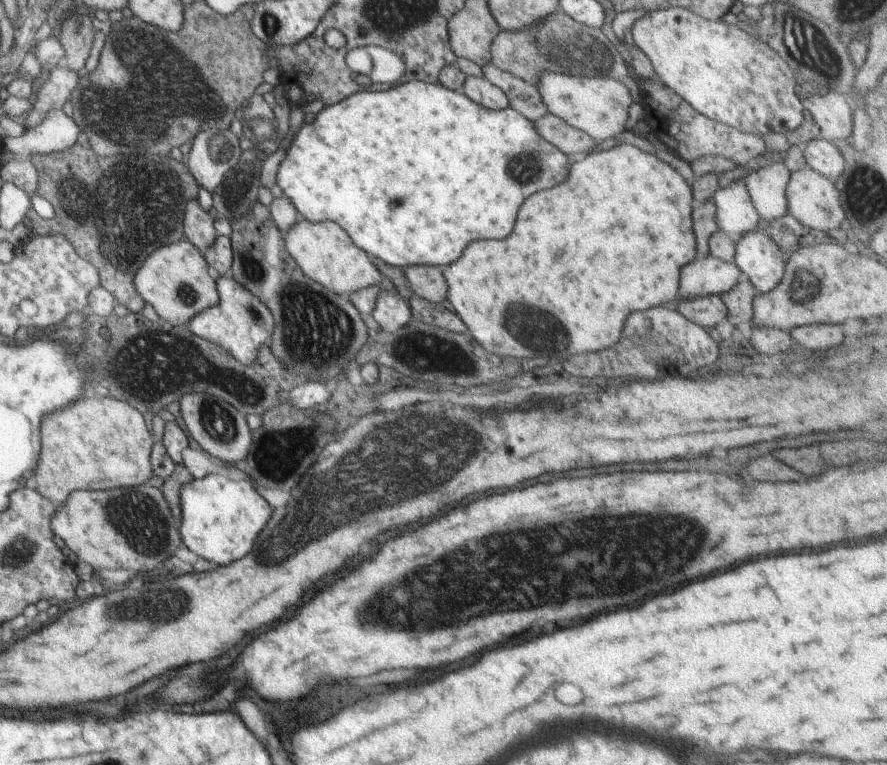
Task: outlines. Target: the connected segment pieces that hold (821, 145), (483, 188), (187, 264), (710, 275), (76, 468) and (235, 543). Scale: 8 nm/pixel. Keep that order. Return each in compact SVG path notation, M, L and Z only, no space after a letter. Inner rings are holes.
M820 137L808 141L802 146L802 151L808 168L819 172L833 183L842 174L848 157L835 144Z
M413 79L389 87L363 88L332 106L324 107L312 124L304 123L296 133L286 158L279 166L277 184L282 188L283 194L292 201L301 218L308 219L311 223L336 222L348 233L352 242L370 256L378 257L386 264L403 270L414 265L436 265L445 268L462 256L464 246L468 246L472 240L504 240L512 232L516 212L522 202L534 192L548 190L566 179L572 159L540 136L535 124L516 112L516 109L510 106L502 110L487 109L470 100L465 94L446 88L440 82Z
M184 239L152 252L136 276L133 276L133 286L142 300L154 308L160 319L172 326L180 326L188 324L199 312L217 305L219 294L214 278L203 252Z
M712 255L696 259L684 266L680 274L678 299L695 299L728 292L736 286L741 270L734 262L729 263Z
M82 398L72 404L72 410L68 406L66 410L54 412L50 418L44 418L42 422L42 446L34 473L38 484L37 491L59 507L74 491L107 491L144 485L154 475L151 465L153 444L154 439L152 440L146 428L146 420L133 406L112 398Z
M210 473L201 479L183 484L180 489L182 520L179 524L183 546L208 562L230 564L246 556L256 542L256 536L266 526L272 510L253 482L234 480Z

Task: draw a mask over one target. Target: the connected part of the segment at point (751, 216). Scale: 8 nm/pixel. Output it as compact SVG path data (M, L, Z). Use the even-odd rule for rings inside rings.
M740 177L729 186L718 189L713 196L717 223L735 242L747 232L754 231L760 216L751 201L745 179Z

